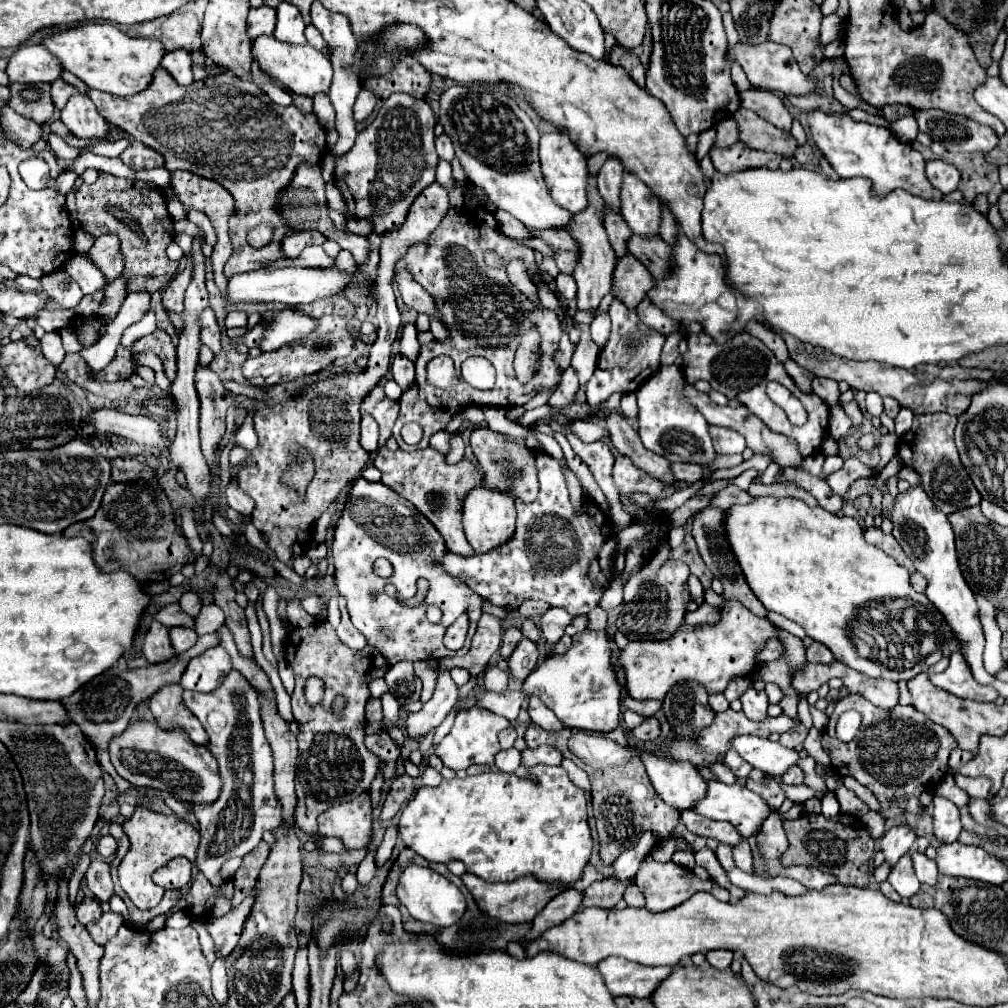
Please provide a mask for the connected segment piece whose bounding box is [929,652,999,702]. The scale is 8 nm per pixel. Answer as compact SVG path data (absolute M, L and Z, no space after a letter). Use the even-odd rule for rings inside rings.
M959 652L951 654L951 664L945 672L933 674L929 678L937 688L947 690L949 694L959 696L959 698L967 698L975 702L995 702L999 698L997 690L993 690L991 686L981 686L973 678L971 668L967 666L967 662L963 660L963 654Z

